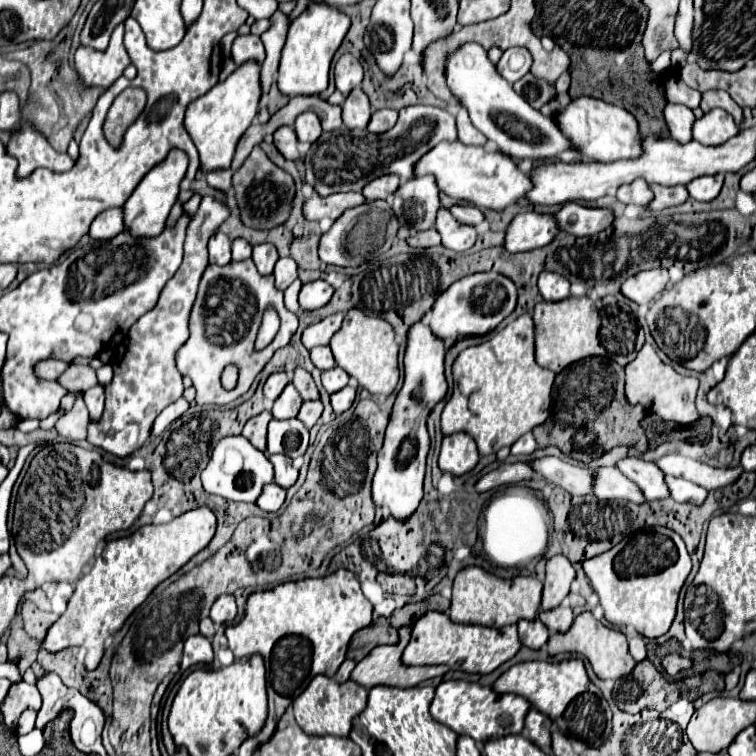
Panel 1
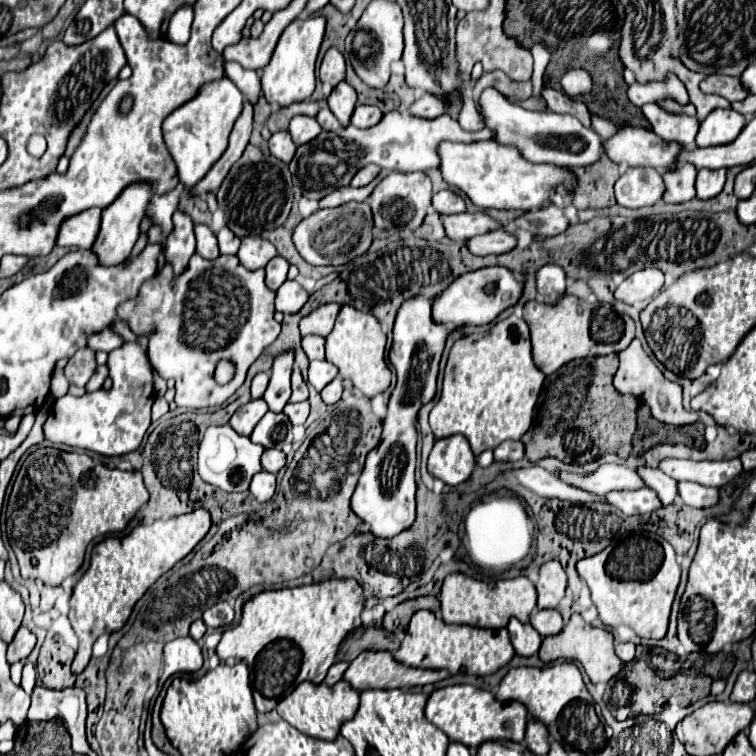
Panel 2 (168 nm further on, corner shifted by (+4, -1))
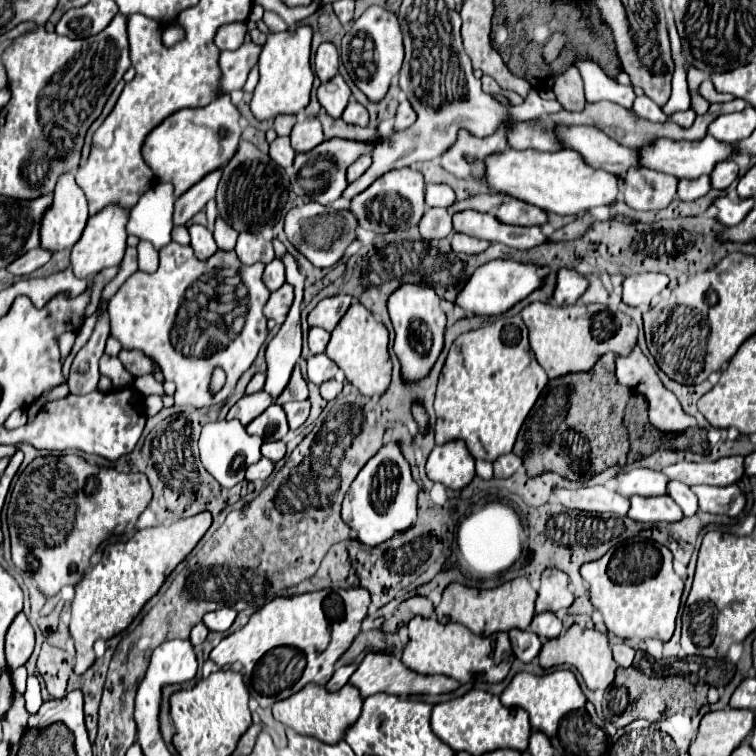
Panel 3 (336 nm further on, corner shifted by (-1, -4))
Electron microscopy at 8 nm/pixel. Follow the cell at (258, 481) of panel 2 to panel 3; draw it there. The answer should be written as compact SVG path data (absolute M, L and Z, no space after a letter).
M260 458L254 466L250 466L246 470L246 480L262 482L262 480L266 480L272 474L272 470L274 470L274 464L268 458Z

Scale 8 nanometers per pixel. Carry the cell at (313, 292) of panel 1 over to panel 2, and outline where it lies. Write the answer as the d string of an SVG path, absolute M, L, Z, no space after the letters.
M285 281L275 297L275 309L281 313L295 313L309 301L309 291L303 289L297 281Z

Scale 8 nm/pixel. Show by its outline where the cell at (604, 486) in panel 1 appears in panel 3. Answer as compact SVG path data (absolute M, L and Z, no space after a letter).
M632 496L628 516L636 522L678 522L684 518L680 506L670 496Z

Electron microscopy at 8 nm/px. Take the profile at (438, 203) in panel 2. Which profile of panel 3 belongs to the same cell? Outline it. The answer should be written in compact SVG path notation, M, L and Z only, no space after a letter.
M426 184L426 206L440 206L440 208L450 208L450 204L456 202L454 190L446 184Z

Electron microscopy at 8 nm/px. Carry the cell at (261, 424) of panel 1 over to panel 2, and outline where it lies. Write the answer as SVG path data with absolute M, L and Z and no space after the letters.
M255 399L255 401L249 401L247 405L243 405L241 409L237 409L237 413L231 417L229 423L231 423L231 427L233 427L237 433L249 437L249 435L253 433L255 423L261 421L261 417L263 417L267 411L269 411L269 409L267 409L267 403L265 403L263 399Z

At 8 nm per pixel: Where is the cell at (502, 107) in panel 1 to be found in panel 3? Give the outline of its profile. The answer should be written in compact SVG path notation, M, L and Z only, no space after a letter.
M556 126L556 136L566 148L580 152L590 166L610 174L622 176L632 166L640 166L638 150L614 142L594 126Z

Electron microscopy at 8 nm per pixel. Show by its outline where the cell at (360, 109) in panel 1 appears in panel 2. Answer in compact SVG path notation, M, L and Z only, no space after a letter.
M341 81L341 83L333 89L333 93L329 95L327 105L329 105L329 109L333 111L333 115L339 119L339 123L341 123L343 127L347 127L347 125L349 125L349 119L351 119L351 115L353 115L353 107L357 105L357 93L355 93L355 89L353 89L349 83Z

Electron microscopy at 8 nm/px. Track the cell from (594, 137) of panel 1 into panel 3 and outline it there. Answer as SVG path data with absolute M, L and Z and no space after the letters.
M704 136L702 140L696 140L696 142L688 142L688 140L674 142L674 140L668 140L668 138L658 138L656 142L652 142L650 146L642 148L638 152L640 152L640 158L642 158L642 166L664 172L664 174L672 174L676 178L688 178L688 180L698 178L702 174L710 174L718 162L736 156L734 144L718 142L716 138L710 138L710 136Z

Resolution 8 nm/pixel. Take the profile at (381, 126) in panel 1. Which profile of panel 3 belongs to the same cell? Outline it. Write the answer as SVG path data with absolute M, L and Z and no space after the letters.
M354 98L348 102L344 114L342 114L342 120L346 124L358 124L358 126L366 126L368 124L368 112L364 106L360 106Z

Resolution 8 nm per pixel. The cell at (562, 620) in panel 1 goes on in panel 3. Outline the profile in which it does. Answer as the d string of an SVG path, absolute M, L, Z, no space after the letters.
M542 612L542 614L534 616L528 630L538 634L542 640L550 640L550 638L556 638L560 634L562 622L556 618L554 612Z

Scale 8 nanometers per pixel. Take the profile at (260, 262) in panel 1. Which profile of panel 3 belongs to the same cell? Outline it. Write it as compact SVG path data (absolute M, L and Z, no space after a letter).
M240 234L236 240L234 252L238 254L238 260L242 264L254 264L254 262L272 262L276 258L272 242L266 240L262 234Z

